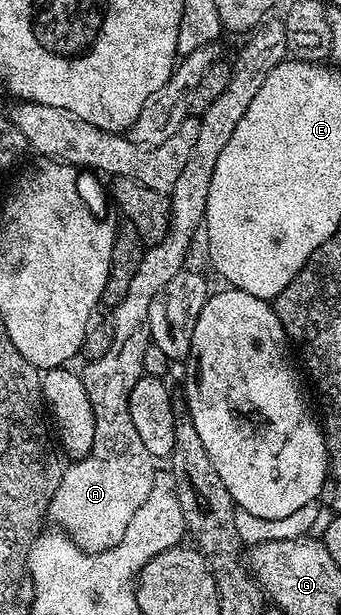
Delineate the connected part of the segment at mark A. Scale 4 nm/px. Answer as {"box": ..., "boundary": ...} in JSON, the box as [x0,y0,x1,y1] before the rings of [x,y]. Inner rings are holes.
{"box":[47,20,288,554],"boundary":[[[267,20],[262,23],[246,39],[247,43],[243,46],[243,51],[236,56],[235,62],[230,63],[231,75],[229,76],[229,85],[225,92],[213,100],[198,115],[199,127],[197,128],[197,141],[193,144],[193,153],[189,155],[189,160],[185,164],[185,169],[181,171],[181,176],[177,176],[177,184],[173,184],[170,192],[171,199],[171,223],[165,232],[165,236],[160,242],[148,245],[141,256],[141,264],[137,268],[137,273],[133,276],[133,281],[125,292],[125,296],[117,303],[114,303],[110,311],[111,323],[113,324],[113,344],[109,344],[109,352],[105,356],[90,359],[86,363],[87,367],[81,370],[81,377],[85,384],[85,392],[89,392],[89,404],[93,404],[93,416],[95,417],[95,431],[93,432],[93,448],[84,458],[72,461],[66,467],[61,476],[61,484],[53,496],[53,500],[47,509],[47,518],[55,521],[60,531],[66,534],[68,538],[73,539],[82,550],[89,554],[100,554],[102,550],[108,550],[116,546],[125,536],[125,528],[129,528],[129,520],[137,516],[137,508],[149,500],[149,492],[155,483],[157,473],[157,459],[151,455],[149,448],[145,448],[145,443],[137,433],[137,428],[133,425],[133,416],[129,416],[129,392],[133,392],[133,384],[144,377],[143,365],[145,364],[145,348],[152,345],[151,333],[149,332],[149,304],[153,304],[153,296],[173,280],[188,265],[187,253],[191,250],[191,241],[195,238],[195,233],[200,233],[207,216],[207,205],[209,204],[209,184],[213,184],[213,168],[217,168],[217,160],[221,157],[221,151],[225,149],[225,143],[229,141],[229,136],[233,136],[233,128],[237,128],[241,116],[249,109],[249,103],[253,101],[253,96],[257,96],[261,84],[265,84],[265,76],[277,68],[288,57],[287,49],[287,27],[282,21],[271,22]]]}

